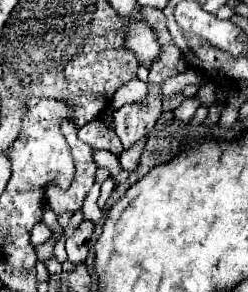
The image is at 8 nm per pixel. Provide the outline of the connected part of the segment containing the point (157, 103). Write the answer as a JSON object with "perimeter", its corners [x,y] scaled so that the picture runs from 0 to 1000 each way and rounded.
{"perimeter":[[[601,284],[593,332],[560,353],[504,353],[488,373],[456,387],[456,442],[480,462],[504,510],[520,510],[544,483],[585,469],[585,455],[625,428],[649,394],[649,298]]]}

